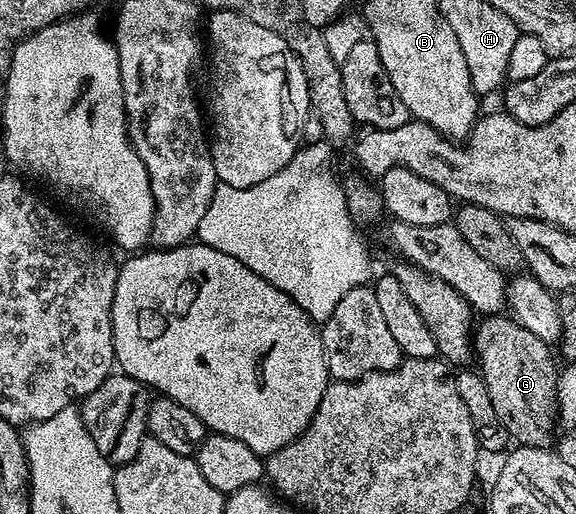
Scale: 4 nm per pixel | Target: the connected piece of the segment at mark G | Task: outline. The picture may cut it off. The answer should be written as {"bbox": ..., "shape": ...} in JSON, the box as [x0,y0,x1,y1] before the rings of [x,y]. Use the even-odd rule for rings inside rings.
{"bbox":[472,314,559,448],"shape":[[[505,314],[485,316],[482,324],[472,331],[472,351],[478,357],[477,370],[484,385],[488,385],[488,398],[504,425],[507,436],[524,447],[549,448],[550,434],[556,424],[556,392],[559,368],[554,368],[550,356],[551,344],[530,333],[513,317]]]}

